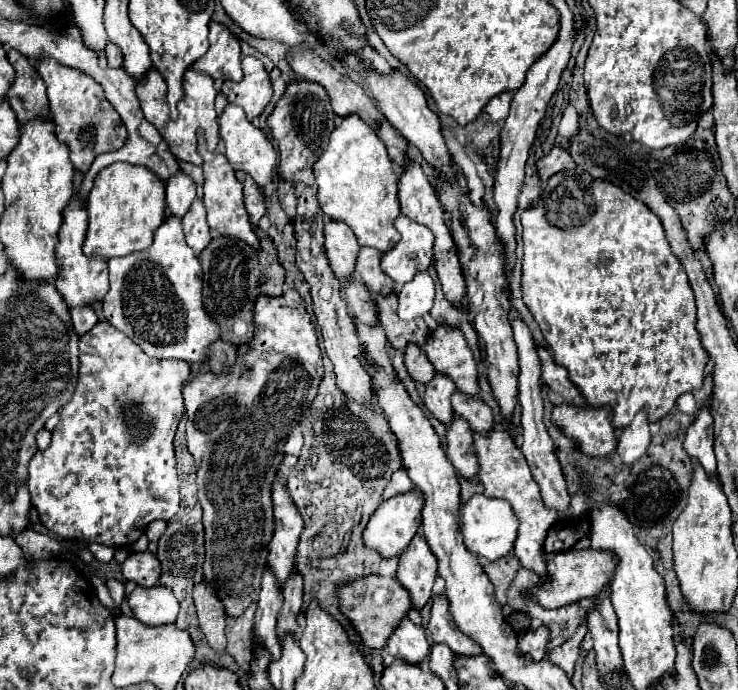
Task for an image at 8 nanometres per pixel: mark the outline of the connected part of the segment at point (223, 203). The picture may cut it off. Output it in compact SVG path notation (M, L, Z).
M202 128L198 130L198 152L204 160L204 164L202 164L202 170L204 170L204 198L202 200L204 200L204 206L206 206L206 212L208 212L210 228L214 228L220 234L236 236L240 240L246 240L246 244L258 248L258 236L254 234L252 224L250 224L250 220L246 216L246 210L244 210L242 184L236 180L228 158L224 154L216 154L216 152L208 150Z

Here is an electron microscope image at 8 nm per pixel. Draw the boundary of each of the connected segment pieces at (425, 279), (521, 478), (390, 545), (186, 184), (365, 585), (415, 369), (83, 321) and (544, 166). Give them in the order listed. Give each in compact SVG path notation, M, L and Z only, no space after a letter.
M418 272L410 282L398 292L398 316L402 320L412 320L430 312L434 300L434 282L428 272Z
M492 428L486 434L472 432L474 436L474 450L478 456L478 482L484 486L484 496L488 498L504 498L510 502L514 516L518 518L518 536L514 542L514 554L524 568L530 568L538 576L546 576L546 562L542 552L542 540L546 538L548 528L558 520L556 512L550 512L542 504L540 488L536 480L530 476L530 468L526 458L522 456L520 448L514 444L512 436L504 428Z
M416 488L406 492L406 494L400 494L400 496L394 496L386 502L382 502L376 512L370 516L366 528L364 528L364 544L372 550L376 550L382 558L394 558L394 556L402 556L404 550L408 548L410 540L414 538L414 534L418 532L418 526L422 522L420 518L420 510L422 510L422 504L424 504L424 498L422 498L422 492L418 492Z
M178 170L172 178L166 180L166 204L174 216L184 216L196 198L196 182Z
M366 576L364 580L354 580L354 584L346 584L346 588L342 588L340 608L344 616L354 624L366 646L384 648L400 620L404 620L412 610L412 598L396 578Z
M408 344L406 346L404 364L406 364L406 370L410 372L410 376L416 382L422 382L422 384L426 384L430 380L430 376L434 376L434 372L436 372L434 366L430 364L430 360L426 358L424 350L418 344Z
M90 306L72 308L70 316L72 316L72 324L74 324L74 330L76 330L78 336L84 336L86 332L90 332L96 326L96 322L98 322L96 312Z
M554 146L550 150L550 154L546 154L544 158L540 158L536 162L536 170L538 170L540 180L548 180L552 174L556 174L560 170L570 170L574 166L576 164L574 164L572 156L564 148L560 148L560 146Z

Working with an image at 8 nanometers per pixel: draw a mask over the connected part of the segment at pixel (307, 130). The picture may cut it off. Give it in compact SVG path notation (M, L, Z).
M310 80L290 82L286 86L284 96L278 100L274 112L268 116L268 126L272 130L272 138L278 142L278 152L280 152L278 174L284 180L314 186L312 164L322 154L326 140L334 130L334 112L324 86Z

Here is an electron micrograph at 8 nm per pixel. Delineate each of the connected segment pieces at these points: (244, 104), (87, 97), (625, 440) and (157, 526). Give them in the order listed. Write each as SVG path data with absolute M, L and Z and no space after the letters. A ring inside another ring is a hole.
M244 56L242 70L244 70L244 78L240 82L226 80L220 90L226 96L228 104L244 108L248 120L254 120L256 116L260 116L264 106L270 102L272 84L270 84L268 72L264 70L258 58Z
M40 60L36 64L36 70L48 86L48 102L52 120L56 124L56 136L58 140L68 144L70 160L76 170L88 172L90 164L98 154L116 152L126 144L128 134L124 122L120 120L112 104L104 98L100 84L96 84L86 74L80 74L74 68L58 64L56 60Z
M642 408L634 416L632 424L622 430L616 454L622 458L624 464L632 464L632 462L636 462L646 452L646 448L650 446L650 442L652 442L650 422L646 418L646 408Z
M154 520L154 522L146 528L146 536L148 536L148 540L150 540L150 542L158 542L160 536L164 534L166 526L168 526L166 520Z

